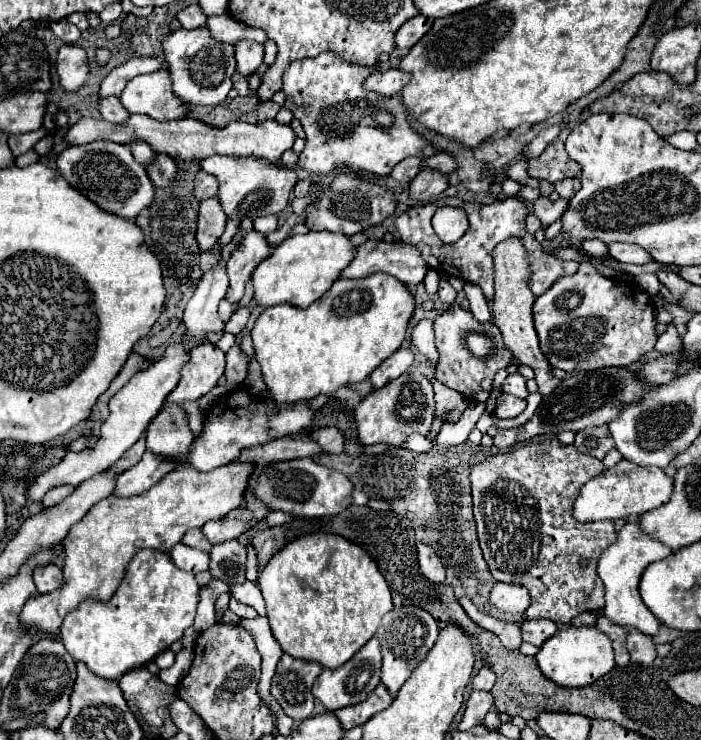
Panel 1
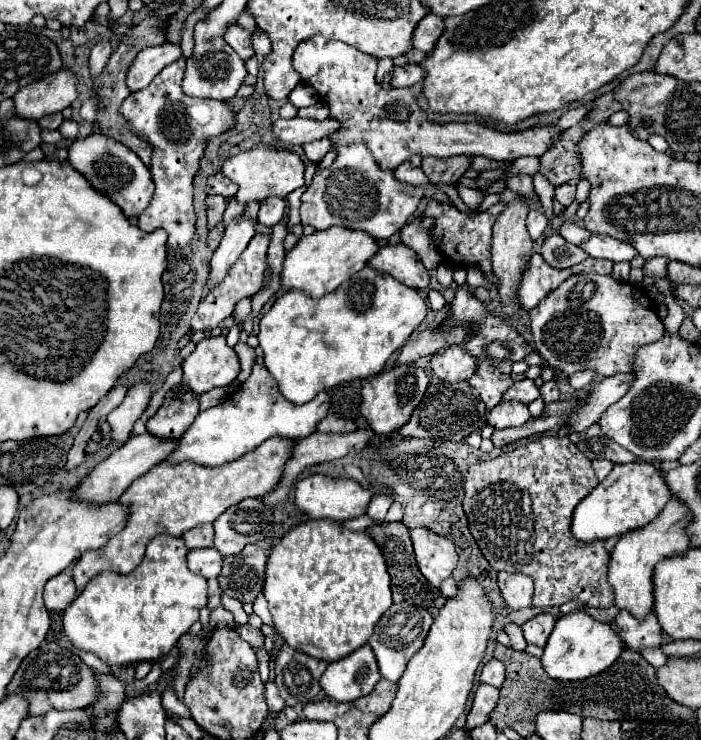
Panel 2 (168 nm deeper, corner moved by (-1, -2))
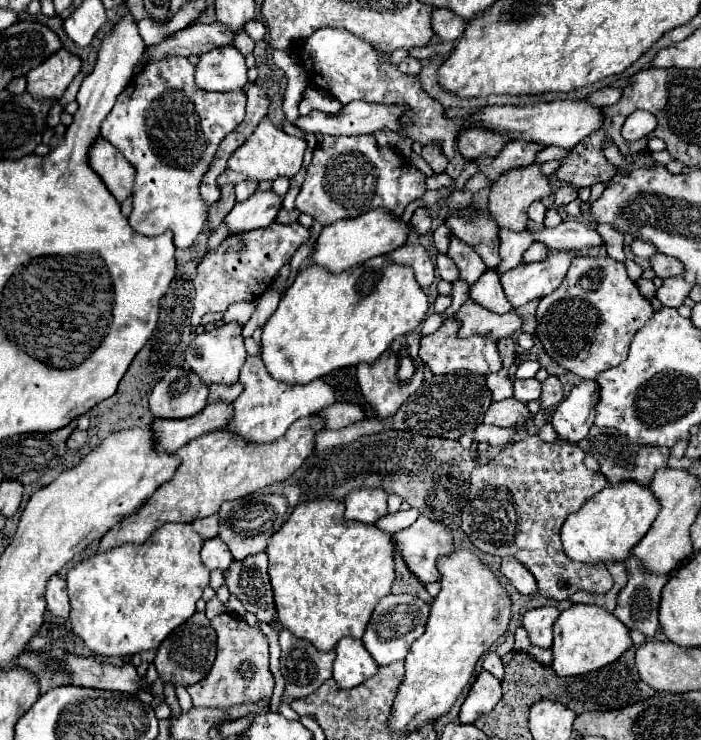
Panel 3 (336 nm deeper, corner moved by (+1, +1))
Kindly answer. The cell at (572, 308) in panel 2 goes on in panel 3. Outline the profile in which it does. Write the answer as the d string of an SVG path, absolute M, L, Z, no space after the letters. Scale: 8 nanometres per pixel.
M581 256L571 262L571 268L561 286L539 300L537 338L545 352L565 370L595 380L597 374L621 364L629 352L633 336L651 320L653 308L641 296L635 282L627 278L625 264L609 256Z

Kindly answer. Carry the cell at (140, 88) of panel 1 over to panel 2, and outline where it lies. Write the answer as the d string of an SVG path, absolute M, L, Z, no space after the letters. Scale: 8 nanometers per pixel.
M177 59L175 63L171 63L169 67L165 67L153 81L149 87L141 89L139 93L131 93L123 105L121 105L121 115L127 119L127 125L131 129L133 135L137 135L139 139L145 139L153 153L151 153L151 175L153 175L153 183L155 183L155 193L151 203L139 213L139 223L137 227L145 233L151 233L155 229L165 229L169 233L169 245L171 249L183 249L195 235L195 209L193 209L193 177L199 171L199 161L205 153L205 145L209 139L223 135L225 131L231 131L237 125L237 115L233 111L233 107L225 101L215 101L215 99L195 99L183 93L181 89L181 81L185 75L185 59Z

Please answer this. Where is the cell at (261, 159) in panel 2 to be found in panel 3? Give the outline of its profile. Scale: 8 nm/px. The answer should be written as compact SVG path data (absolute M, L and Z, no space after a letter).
M263 118L261 124L255 128L255 132L249 136L249 140L231 154L229 170L243 172L247 176L247 180L251 180L251 182L273 182L281 176L293 178L301 170L305 148L307 148L305 140L285 134L283 130L275 128L269 122L269 118Z

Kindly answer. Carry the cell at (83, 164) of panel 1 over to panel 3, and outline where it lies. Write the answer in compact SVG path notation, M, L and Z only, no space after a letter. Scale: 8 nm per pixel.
M99 136L89 148L89 166L99 174L117 202L131 196L135 176L133 164L129 164L129 160L125 160L125 156L121 156L121 152L117 152L117 148L113 148L103 136Z

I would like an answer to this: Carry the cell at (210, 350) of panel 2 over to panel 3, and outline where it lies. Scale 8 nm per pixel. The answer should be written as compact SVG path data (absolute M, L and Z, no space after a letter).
M221 324L213 330L201 332L185 350L185 362L205 384L235 384L239 380L241 364L245 362L247 352L241 338L241 324Z

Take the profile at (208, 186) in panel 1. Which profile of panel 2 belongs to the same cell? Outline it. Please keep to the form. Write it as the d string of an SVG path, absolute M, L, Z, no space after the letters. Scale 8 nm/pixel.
M217 173L217 175L209 177L207 193L209 195L223 195L225 199L229 199L229 197L233 197L237 193L237 183L233 183L231 179L227 179L221 173Z

